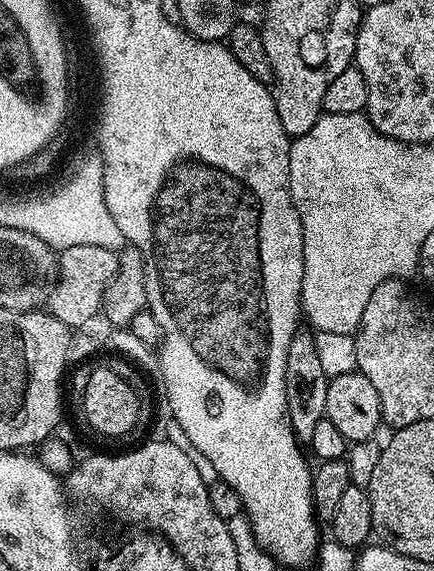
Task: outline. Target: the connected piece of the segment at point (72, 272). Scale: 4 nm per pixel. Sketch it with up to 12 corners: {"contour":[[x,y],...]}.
{"contour":[[68,246],[48,311],[71,330],[99,315],[118,255]]}

